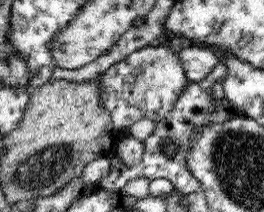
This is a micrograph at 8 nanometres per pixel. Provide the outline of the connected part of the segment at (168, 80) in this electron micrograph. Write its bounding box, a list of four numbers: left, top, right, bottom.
[99,46,190,130]

